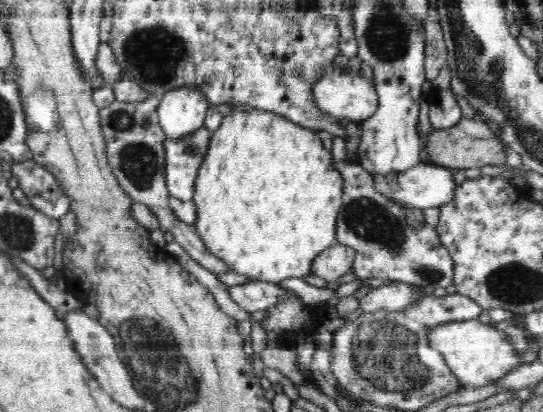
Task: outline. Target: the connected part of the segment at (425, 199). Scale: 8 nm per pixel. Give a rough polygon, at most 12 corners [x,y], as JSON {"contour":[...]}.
{"contour":[[418,163],[373,175],[376,192],[410,208],[443,207],[452,171]]}

